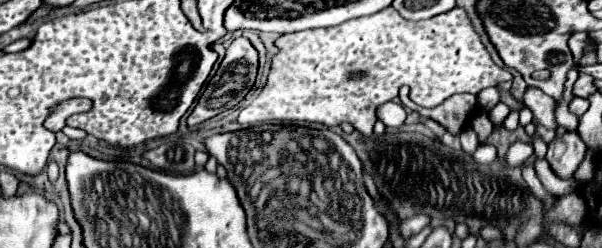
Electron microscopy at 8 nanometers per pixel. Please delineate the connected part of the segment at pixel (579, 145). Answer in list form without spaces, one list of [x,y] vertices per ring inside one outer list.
[[[566,132],[562,136],[556,136],[550,142],[546,160],[560,178],[568,180],[574,176],[574,172],[582,164],[584,154],[586,154],[586,144],[582,142],[580,134],[578,132]]]

